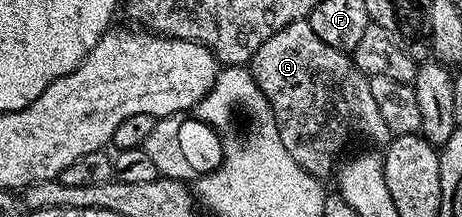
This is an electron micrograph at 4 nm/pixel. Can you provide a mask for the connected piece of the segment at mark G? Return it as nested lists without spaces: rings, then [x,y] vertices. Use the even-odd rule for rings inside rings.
[[[306,20],[290,22],[281,28],[281,32],[269,36],[269,40],[265,40],[265,44],[261,44],[261,48],[257,48],[251,57],[249,69],[255,83],[265,94],[265,100],[269,100],[274,117],[278,114],[381,114],[373,101],[367,75],[356,68],[354,61],[344,51],[329,48],[325,40],[320,40]]]

